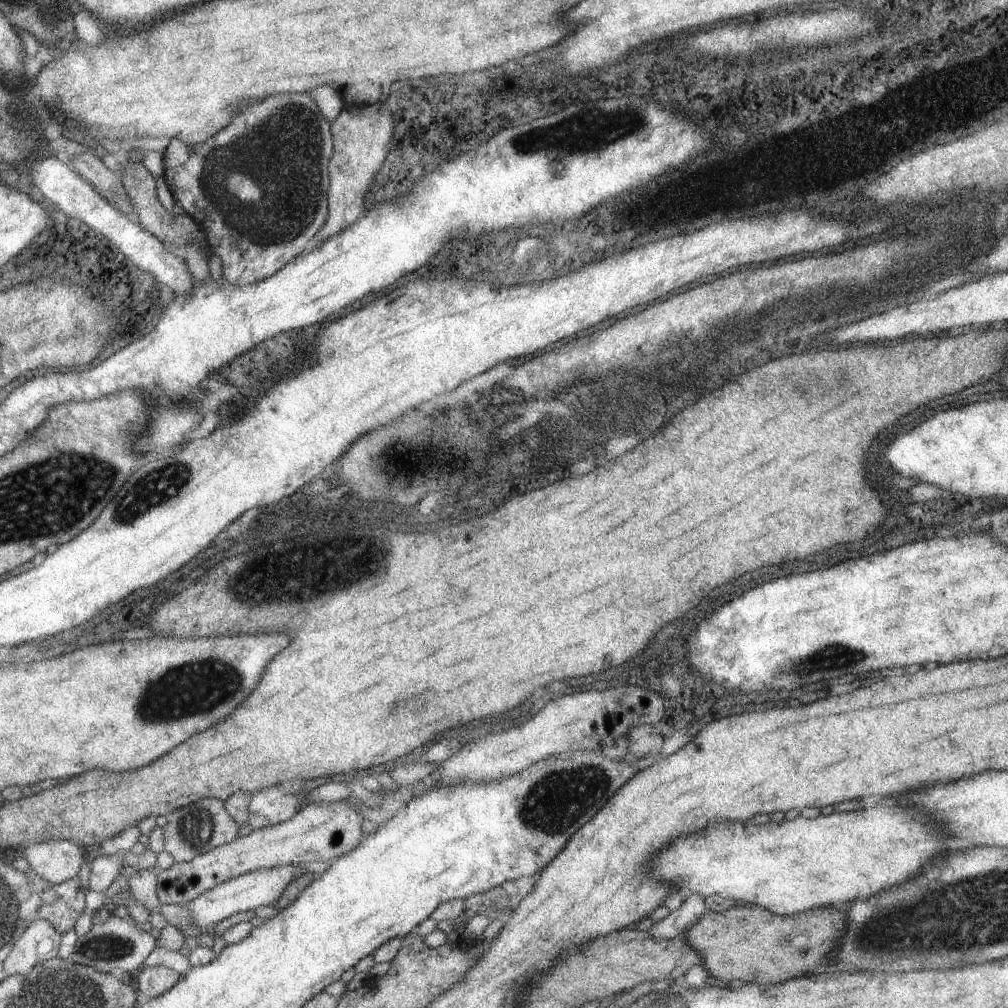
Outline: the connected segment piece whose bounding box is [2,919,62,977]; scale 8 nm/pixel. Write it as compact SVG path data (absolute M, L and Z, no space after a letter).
M37 919L29 923L2 962L6 976L25 974L36 964L55 958L61 937L49 921Z

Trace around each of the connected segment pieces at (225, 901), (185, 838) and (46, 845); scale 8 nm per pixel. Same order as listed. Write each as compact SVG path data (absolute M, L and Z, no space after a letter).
M300 863L282 864L279 866L252 870L236 876L203 891L198 897L186 904L192 914L192 924L201 930L210 932L213 926L234 912L255 910L258 906L270 906L278 901L282 890L304 872Z
M202 798L190 805L175 809L167 816L164 830L164 849L177 863L190 861L193 857L206 853L209 849L234 841L238 826L227 814L224 801L216 798Z
M65 839L46 840L40 843L27 845L21 849L24 849L23 853L25 856L20 857L20 852L16 850L19 858L27 860L30 870L51 884L60 883L76 877L79 868L81 868L81 864L86 862L85 850L79 845L73 844L71 841Z

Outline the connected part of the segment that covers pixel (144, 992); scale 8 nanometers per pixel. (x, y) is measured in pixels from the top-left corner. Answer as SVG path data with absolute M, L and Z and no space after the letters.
M145 967L137 970L133 983L138 997L149 1000L167 992L180 977L178 972L165 967Z

